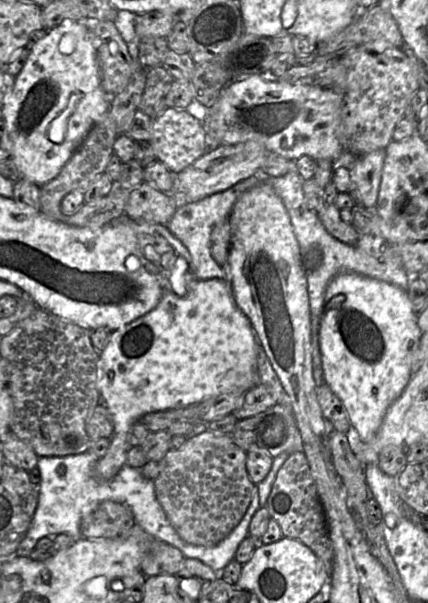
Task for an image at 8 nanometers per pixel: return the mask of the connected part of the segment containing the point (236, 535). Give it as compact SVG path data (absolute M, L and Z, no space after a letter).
M92 452L63 457L39 457L37 468L40 471L39 499L32 523L21 543L16 556L30 555L39 539L56 536L60 533L69 535L73 541L81 539L81 522L85 515L106 500L113 500L128 506L135 517L135 522L143 530L158 540L179 549L184 557L194 558L211 567L217 574L235 558L241 542L249 535L249 526L254 514L260 508L259 494L255 487L252 501L246 514L234 530L215 546L192 545L184 541L169 521L162 505L157 499L154 480L143 476L141 469L125 464L111 480L102 481L94 475L94 467L99 457Z

